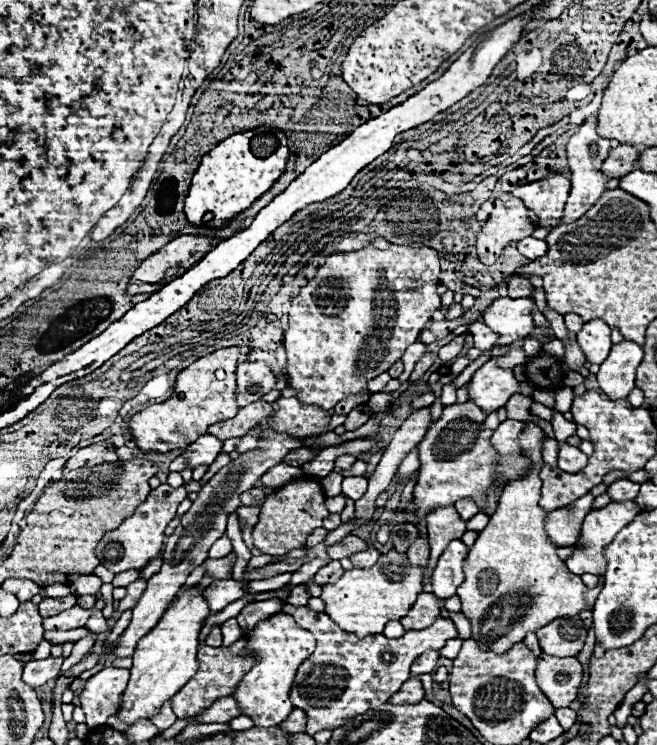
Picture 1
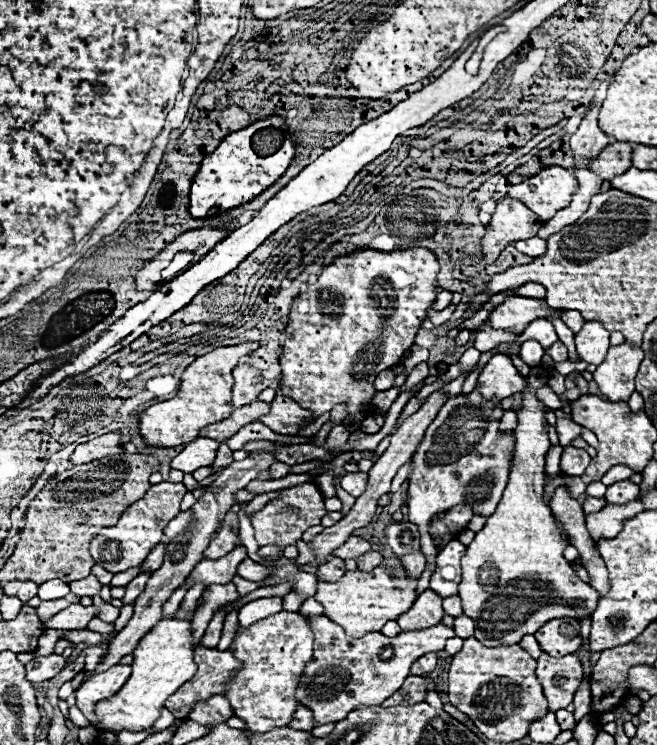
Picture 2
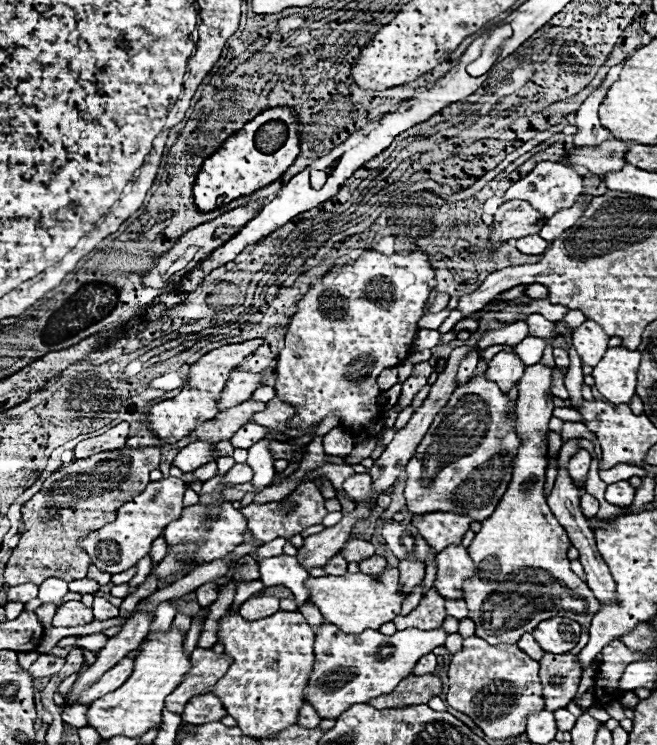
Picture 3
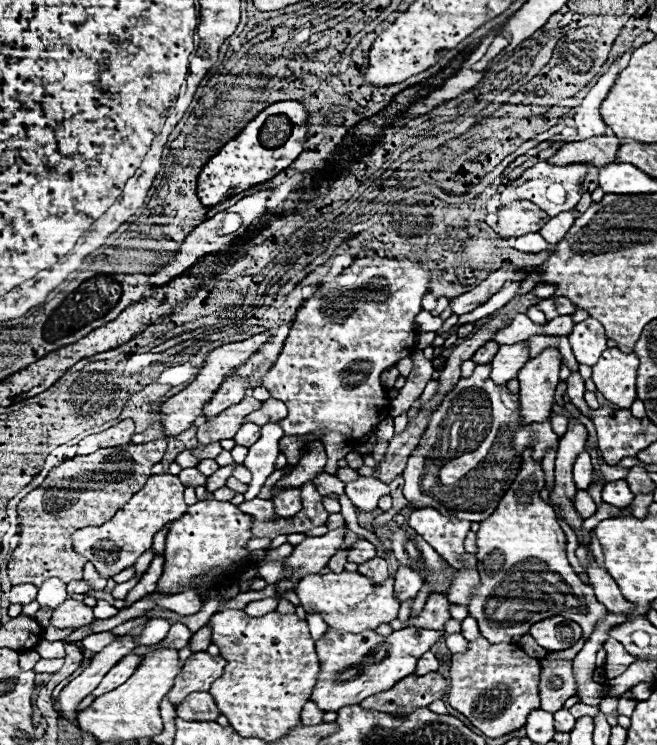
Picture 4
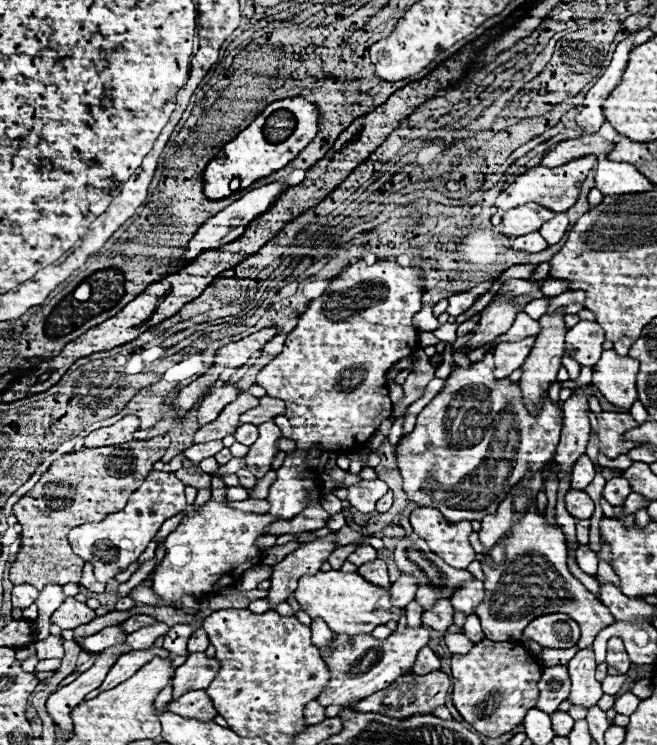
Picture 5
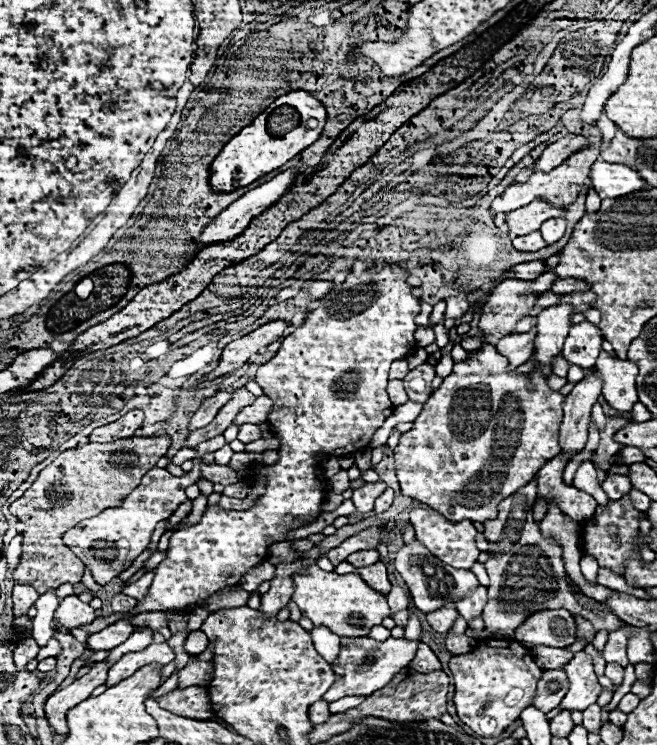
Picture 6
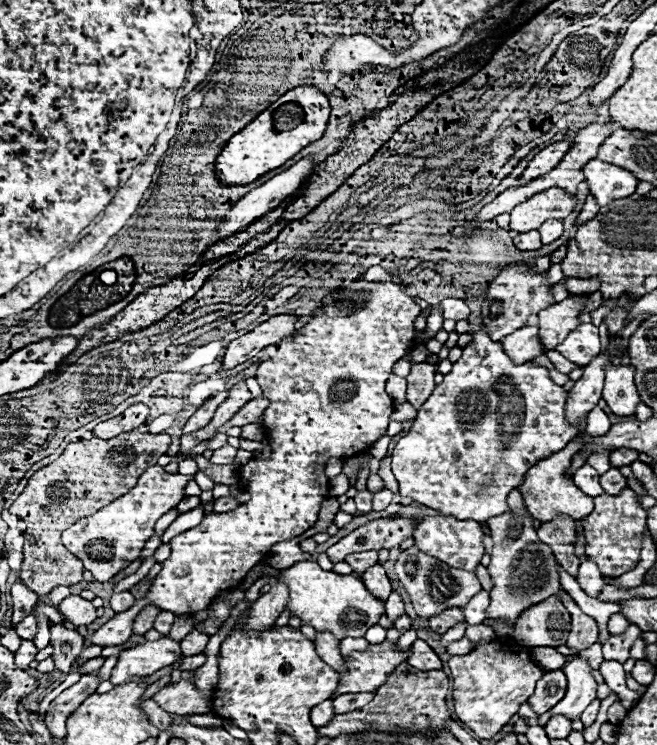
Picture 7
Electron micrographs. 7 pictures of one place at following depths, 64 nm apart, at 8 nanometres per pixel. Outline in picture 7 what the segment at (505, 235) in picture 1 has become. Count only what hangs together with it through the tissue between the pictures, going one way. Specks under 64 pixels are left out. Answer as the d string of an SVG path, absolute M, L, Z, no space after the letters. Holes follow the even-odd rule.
M550 188L530 196L526 202L518 204L510 216L510 230L526 232L538 230L546 220L564 220L576 206L576 196L566 194L562 188Z

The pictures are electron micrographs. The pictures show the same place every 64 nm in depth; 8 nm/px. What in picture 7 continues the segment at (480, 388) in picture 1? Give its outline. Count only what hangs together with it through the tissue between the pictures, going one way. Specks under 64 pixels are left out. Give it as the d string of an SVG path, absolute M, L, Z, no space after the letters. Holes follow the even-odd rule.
M524 326L514 334L502 338L502 344L506 354L518 364L530 362L544 354L544 346L538 336L538 326Z

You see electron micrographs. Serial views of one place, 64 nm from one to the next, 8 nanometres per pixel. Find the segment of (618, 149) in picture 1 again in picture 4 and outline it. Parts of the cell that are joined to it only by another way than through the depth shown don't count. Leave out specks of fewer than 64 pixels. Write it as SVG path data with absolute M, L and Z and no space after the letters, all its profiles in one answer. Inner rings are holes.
M598 136L582 142L566 142L554 156L548 158L548 162L554 162L556 166L562 166L566 162L588 162L596 168L616 162L616 152L620 148L622 140L616 136Z

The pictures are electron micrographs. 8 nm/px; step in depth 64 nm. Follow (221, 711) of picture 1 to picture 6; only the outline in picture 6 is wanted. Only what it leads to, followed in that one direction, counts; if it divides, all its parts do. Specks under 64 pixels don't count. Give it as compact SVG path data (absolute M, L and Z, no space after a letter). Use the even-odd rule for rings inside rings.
M198 686L188 688L174 688L172 692L158 698L158 704L164 710L170 710L174 714L182 714L186 718L198 718L208 720L214 716L212 702L208 698L208 692Z

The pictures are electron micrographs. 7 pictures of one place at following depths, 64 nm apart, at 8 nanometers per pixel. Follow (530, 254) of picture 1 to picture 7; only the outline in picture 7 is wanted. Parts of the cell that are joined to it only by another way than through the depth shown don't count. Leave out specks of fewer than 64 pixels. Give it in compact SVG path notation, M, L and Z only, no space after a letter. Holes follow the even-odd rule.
M530 230L530 232L518 234L518 236L514 238L514 244L516 244L516 248L520 248L520 250L538 250L538 248L542 246L538 230Z

